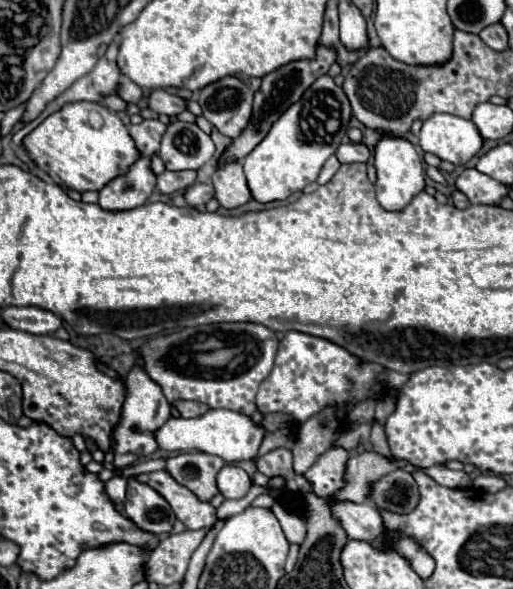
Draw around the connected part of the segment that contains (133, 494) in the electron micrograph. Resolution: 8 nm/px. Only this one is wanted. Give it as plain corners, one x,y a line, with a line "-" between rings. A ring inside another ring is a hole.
134,477
128,479
124,513
138,529
148,531
152,535
170,533
176,521
166,499
148,485
134,481

